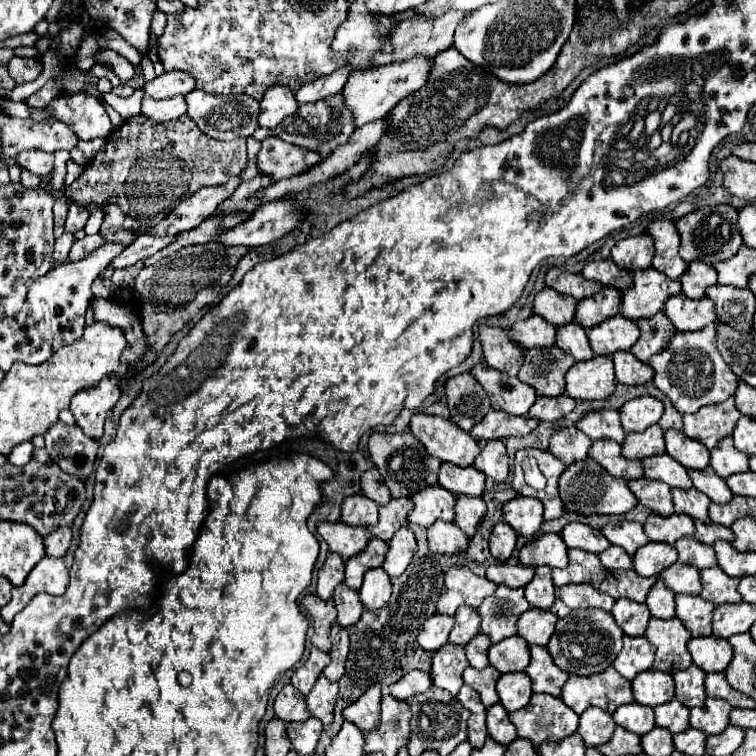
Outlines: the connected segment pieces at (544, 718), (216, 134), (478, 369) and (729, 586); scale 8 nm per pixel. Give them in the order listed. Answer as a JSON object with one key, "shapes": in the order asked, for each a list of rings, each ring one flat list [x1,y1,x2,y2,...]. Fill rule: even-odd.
{"shapes":[[[534,693,530,705,510,713,510,721,516,725,518,737,530,739,536,747,544,741,560,741,578,729,578,715,548,693]],[[194,89,186,97,186,115,202,129,202,133,214,137,214,139,238,139,238,137,250,137,258,129,258,109,260,103,250,97,214,97,210,93,202,93,200,89]],[[480,361,470,375,484,387,494,409,510,415,526,415,536,401,536,391,530,385,522,383,518,377,488,367,486,361]],[[718,565,700,571,700,581,702,581,700,597,710,601,712,605,740,603,742,601,738,597,738,591,736,591,740,579,728,577,726,573,722,573,722,569,718,569]]]}

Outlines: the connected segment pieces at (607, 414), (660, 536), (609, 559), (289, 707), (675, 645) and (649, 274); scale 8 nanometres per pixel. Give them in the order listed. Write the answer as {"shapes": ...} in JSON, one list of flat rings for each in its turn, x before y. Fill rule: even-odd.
{"shapes":[[[592,411,586,413,584,417,578,419,576,427,588,435,592,441,594,439,612,439,616,443,624,443,626,433,620,425,620,417,618,411]],[[652,513,648,521,644,523,644,531,650,537,650,541,662,541,662,543,674,543,676,539,684,535,694,535,694,521,686,515,670,515,662,517]],[[610,545,606,551,602,551,600,555,600,563,606,567,606,569,630,569,632,567,632,559,630,555,626,555,624,549,616,547,616,545]],[[286,685,276,701,274,701,274,713,278,719,292,723,292,721,306,721,310,719,310,711,306,707,304,695,298,693,298,689,294,689,292,685]],[[650,619,648,629,644,633,652,645,656,645,656,661,654,669,676,673,678,669,686,669,692,665,692,655,686,649,690,631,676,619]],[[654,267,634,271,634,283,630,289,622,293,620,313,632,321,636,319,650,319,658,311,662,311,664,301,672,295,682,291,680,281,666,277,664,273,656,271]]]}

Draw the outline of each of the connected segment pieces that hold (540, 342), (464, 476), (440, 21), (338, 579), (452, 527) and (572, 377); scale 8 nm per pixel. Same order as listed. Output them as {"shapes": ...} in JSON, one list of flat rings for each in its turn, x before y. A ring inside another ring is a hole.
{"shapes":[[[536,315,514,323,508,331,508,337,522,347,550,347,554,345,554,335,556,327]],[[442,463,438,483,454,495,482,495,486,475,476,467,458,467,454,463]],[[448,11,440,17,418,13,416,17,402,21,398,33,394,33,394,53,378,57,378,63,386,65,414,57,434,57,436,53,450,49,454,43,454,29,464,17,466,13]],[[330,553,328,559,324,561,324,565,318,571,316,595,320,599,330,599,336,585,340,585,342,581,344,581,344,561,336,553]],[[436,521,428,527,428,547,436,553,462,553,468,549,468,537,456,523]],[[612,357,578,361,566,373,566,393,574,399,606,399,616,389]]]}

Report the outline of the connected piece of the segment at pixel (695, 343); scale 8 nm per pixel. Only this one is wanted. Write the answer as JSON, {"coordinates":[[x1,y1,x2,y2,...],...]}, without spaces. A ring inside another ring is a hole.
{"coordinates":[[708,325,698,333,676,333,668,347,662,353,650,357,648,363,656,371,654,385,670,397,672,405,680,413,694,413,704,405,722,403,734,395,740,383,716,349,714,325]]}

